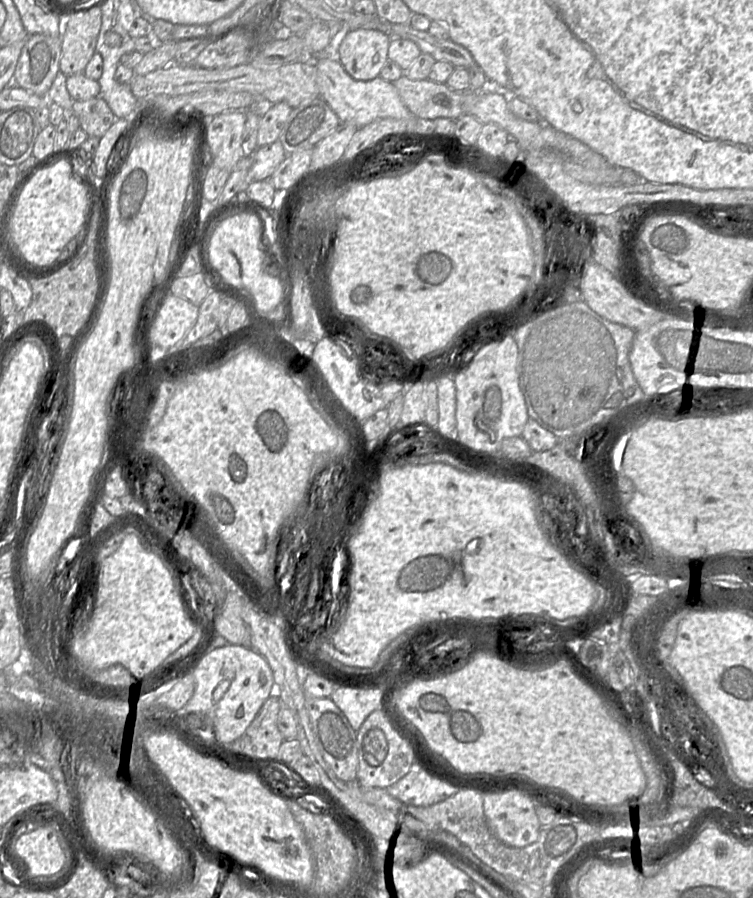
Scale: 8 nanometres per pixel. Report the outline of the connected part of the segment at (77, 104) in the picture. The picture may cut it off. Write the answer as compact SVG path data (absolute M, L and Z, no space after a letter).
M100 97L87 101L74 101L73 112L80 121L81 129L89 137L101 138L119 119Z

